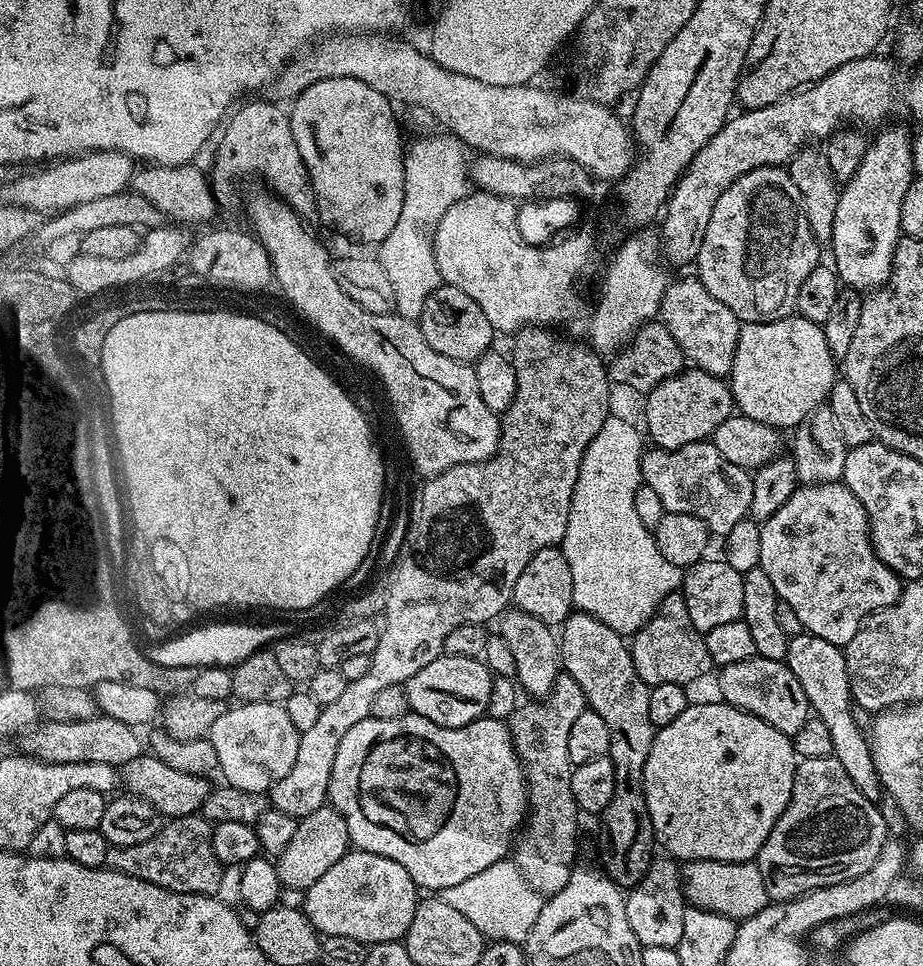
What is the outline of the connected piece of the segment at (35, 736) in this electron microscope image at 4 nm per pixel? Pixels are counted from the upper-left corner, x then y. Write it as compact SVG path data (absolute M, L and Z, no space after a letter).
M97 714L82 722L44 722L19 737L19 751L42 762L106 762L123 766L142 754L137 729L106 715Z

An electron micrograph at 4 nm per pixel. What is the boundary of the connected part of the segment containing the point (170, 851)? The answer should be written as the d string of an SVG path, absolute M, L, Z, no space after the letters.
M200 814L173 816L154 838L138 842L138 846L109 847L106 865L114 872L142 878L142 882L154 882L154 886L162 886L171 892L216 896L224 884L226 868L212 849L212 829L213 825Z

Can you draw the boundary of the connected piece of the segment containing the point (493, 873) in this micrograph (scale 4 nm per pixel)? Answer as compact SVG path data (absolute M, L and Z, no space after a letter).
M512 858L494 862L494 866L486 866L482 874L474 874L474 878L466 878L466 882L458 882L458 886L450 886L438 895L442 902L454 906L458 914L470 918L470 922L474 922L489 941L505 940L518 945L523 945L530 930L534 930L534 922L538 922L538 914L545 901L545 897L532 889Z

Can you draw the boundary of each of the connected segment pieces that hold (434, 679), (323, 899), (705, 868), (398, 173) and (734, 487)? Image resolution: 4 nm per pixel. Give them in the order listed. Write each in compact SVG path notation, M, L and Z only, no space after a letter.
M441 654L434 658L434 662L430 662L430 666L422 666L422 670L418 670L418 674L414 674L414 678L410 678L403 686L408 707L415 715L438 726L461 728L487 713L493 679L494 675L483 659Z
M350 850L304 893L302 910L324 936L358 938L358 942L371 946L403 938L417 903L416 884L398 862L378 854Z
M690 860L683 865L684 894L689 905L726 914L737 922L758 914L770 903L766 882L762 882L759 866L754 862L731 864L717 860Z
M343 76L314 82L302 90L291 104L294 142L298 142L298 154L302 154L302 162L308 171L321 222L360 244L379 246L386 234L390 234L390 230L394 230L400 221L404 201L406 148L403 143L400 145L400 124L396 121L397 109L393 101L387 100L378 90L366 86L366 82Z
M699 440L678 450L649 447L640 458L640 478L655 490L665 512L694 514L706 522L713 537L723 538L750 513L752 478L749 469L734 466L710 442Z

